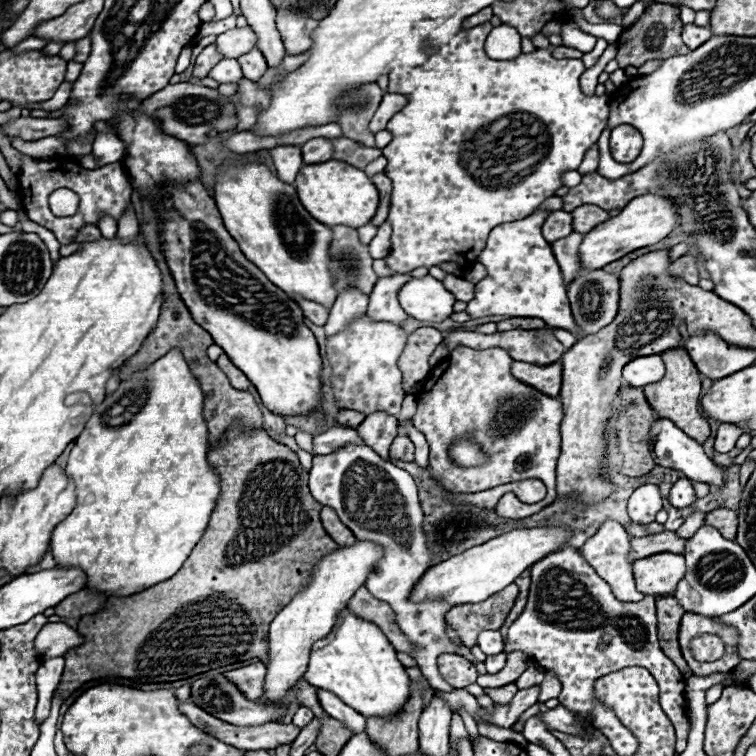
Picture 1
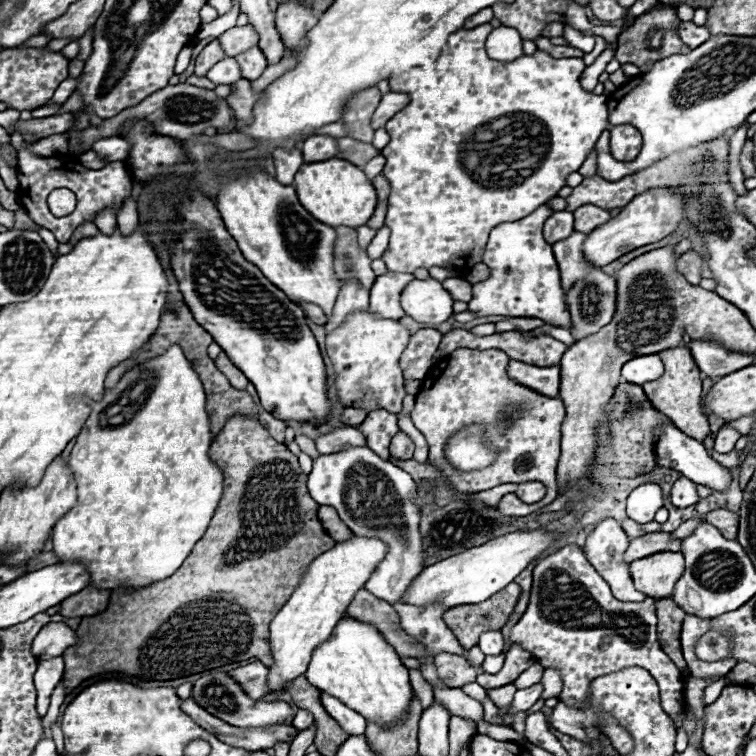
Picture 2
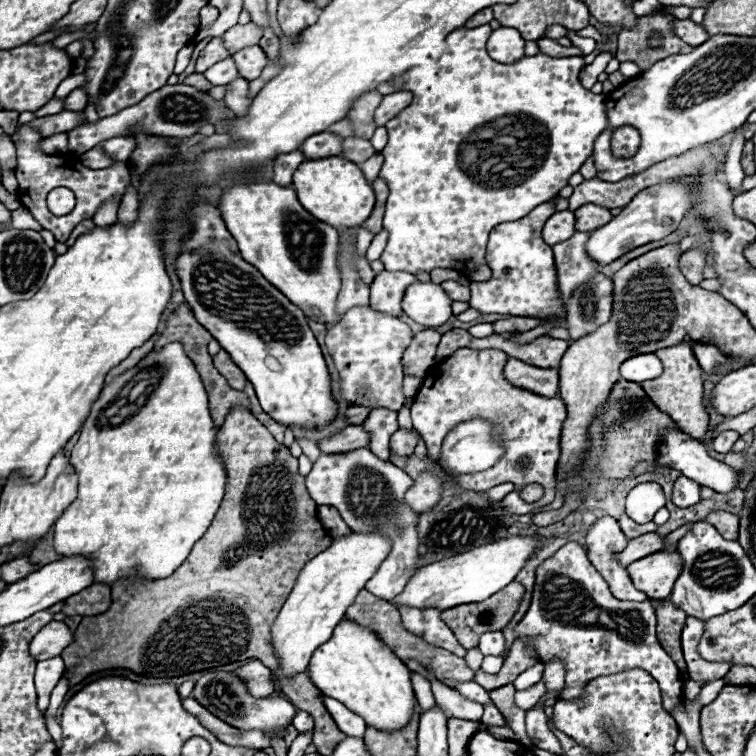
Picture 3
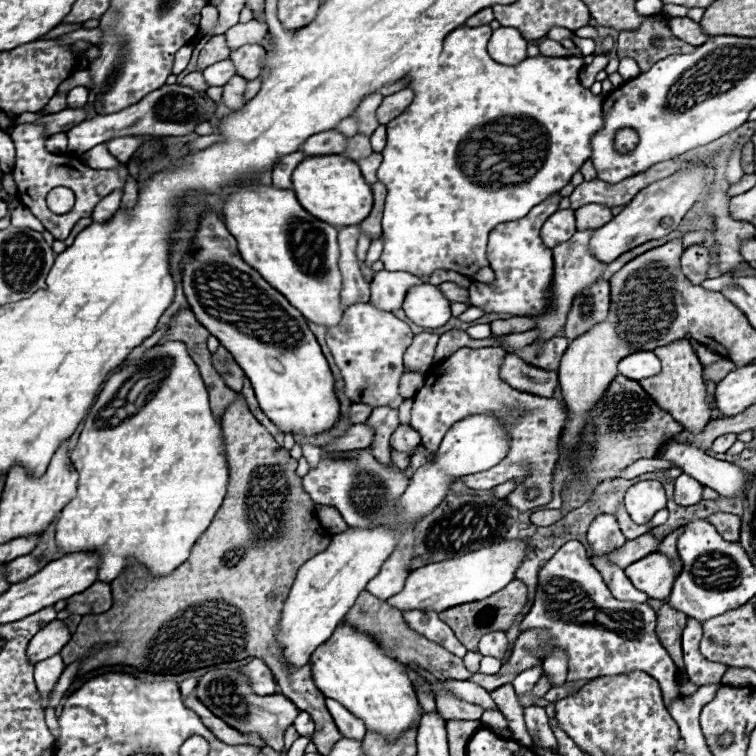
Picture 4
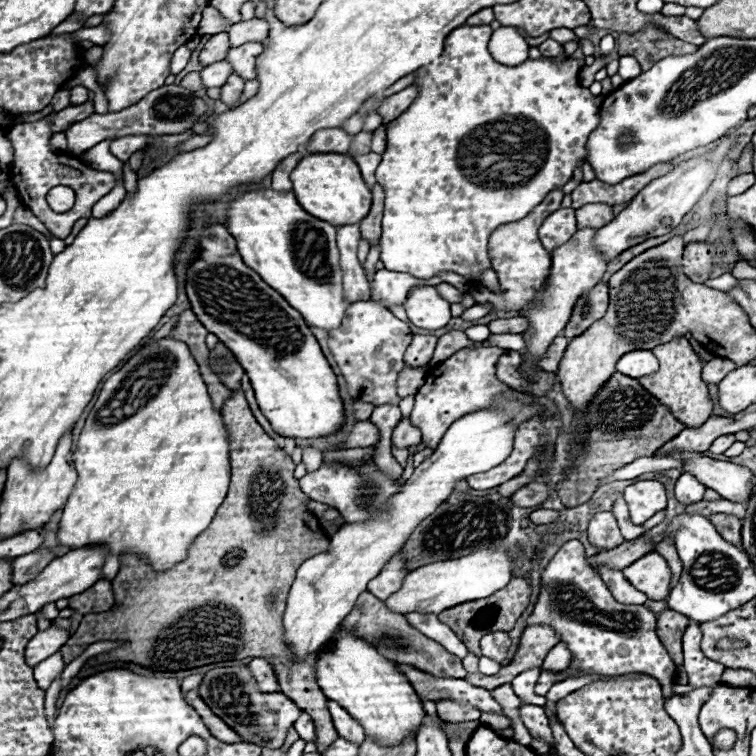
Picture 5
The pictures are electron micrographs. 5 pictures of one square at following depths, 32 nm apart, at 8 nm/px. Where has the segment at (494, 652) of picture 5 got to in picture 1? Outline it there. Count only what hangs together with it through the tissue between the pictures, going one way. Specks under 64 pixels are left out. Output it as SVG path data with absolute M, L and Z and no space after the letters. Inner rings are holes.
M484 630L478 636L478 646L482 648L482 652L486 656L496 656L496 654L504 652L504 638L502 638L500 630Z

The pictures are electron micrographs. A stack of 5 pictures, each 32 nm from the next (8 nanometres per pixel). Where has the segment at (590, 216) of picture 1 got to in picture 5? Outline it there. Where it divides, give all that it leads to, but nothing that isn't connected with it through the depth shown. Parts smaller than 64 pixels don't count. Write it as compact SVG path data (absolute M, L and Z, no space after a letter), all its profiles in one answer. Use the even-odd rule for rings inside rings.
M586 204L576 210L578 228L602 228L612 218L612 206L608 204Z

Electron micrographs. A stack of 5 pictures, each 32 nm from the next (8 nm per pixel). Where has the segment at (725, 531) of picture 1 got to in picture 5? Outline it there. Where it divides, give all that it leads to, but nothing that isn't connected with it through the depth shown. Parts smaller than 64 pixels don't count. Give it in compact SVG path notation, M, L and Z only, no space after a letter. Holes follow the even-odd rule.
M712 514L710 520L712 520L712 524L716 526L716 530L724 536L724 540L728 540L730 544L742 546L742 540L740 540L742 522L740 522L740 518L728 516L728 514Z

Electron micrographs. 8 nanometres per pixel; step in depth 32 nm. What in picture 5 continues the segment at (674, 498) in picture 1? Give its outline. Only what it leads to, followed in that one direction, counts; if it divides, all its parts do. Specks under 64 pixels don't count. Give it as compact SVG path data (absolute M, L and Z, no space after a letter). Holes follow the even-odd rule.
M684 472L678 482L676 482L676 500L680 500L682 504L694 504L700 502L704 498L706 486L700 484L692 474Z

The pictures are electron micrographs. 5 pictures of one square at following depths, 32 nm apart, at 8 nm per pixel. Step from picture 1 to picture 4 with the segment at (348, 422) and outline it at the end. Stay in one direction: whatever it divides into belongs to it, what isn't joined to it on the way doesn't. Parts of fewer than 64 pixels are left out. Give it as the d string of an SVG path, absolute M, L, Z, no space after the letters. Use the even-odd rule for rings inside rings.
M356 404L352 410L350 410L350 416L352 416L352 422L354 424L360 424L360 422L366 422L368 416L370 416L370 406L366 404Z

